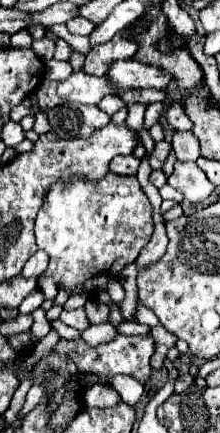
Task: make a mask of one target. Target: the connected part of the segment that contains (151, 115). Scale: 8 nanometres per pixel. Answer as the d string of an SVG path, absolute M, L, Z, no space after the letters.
M152 103L152 105L148 105L148 109L146 109L146 119L144 119L146 127L152 127L152 125L158 121L158 117L160 117L162 111L164 111L164 105L162 105L162 103Z

